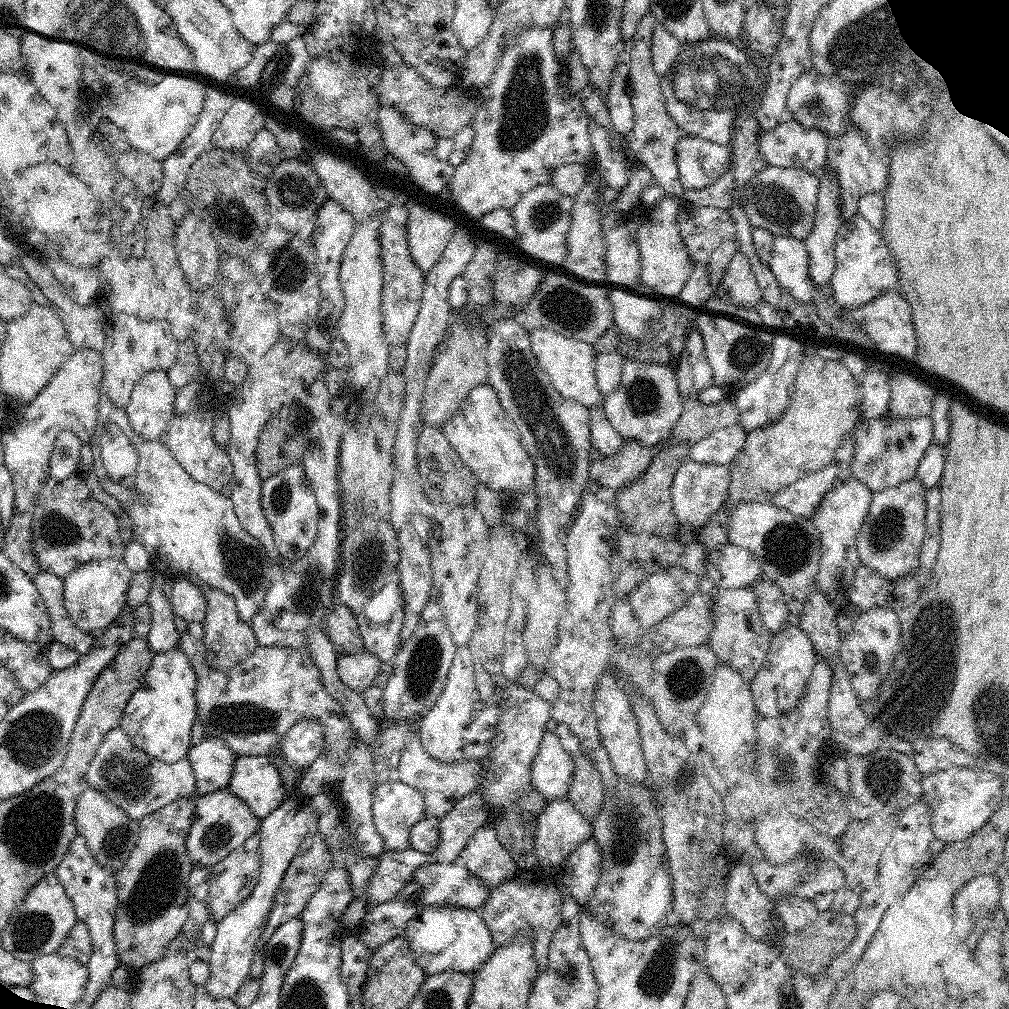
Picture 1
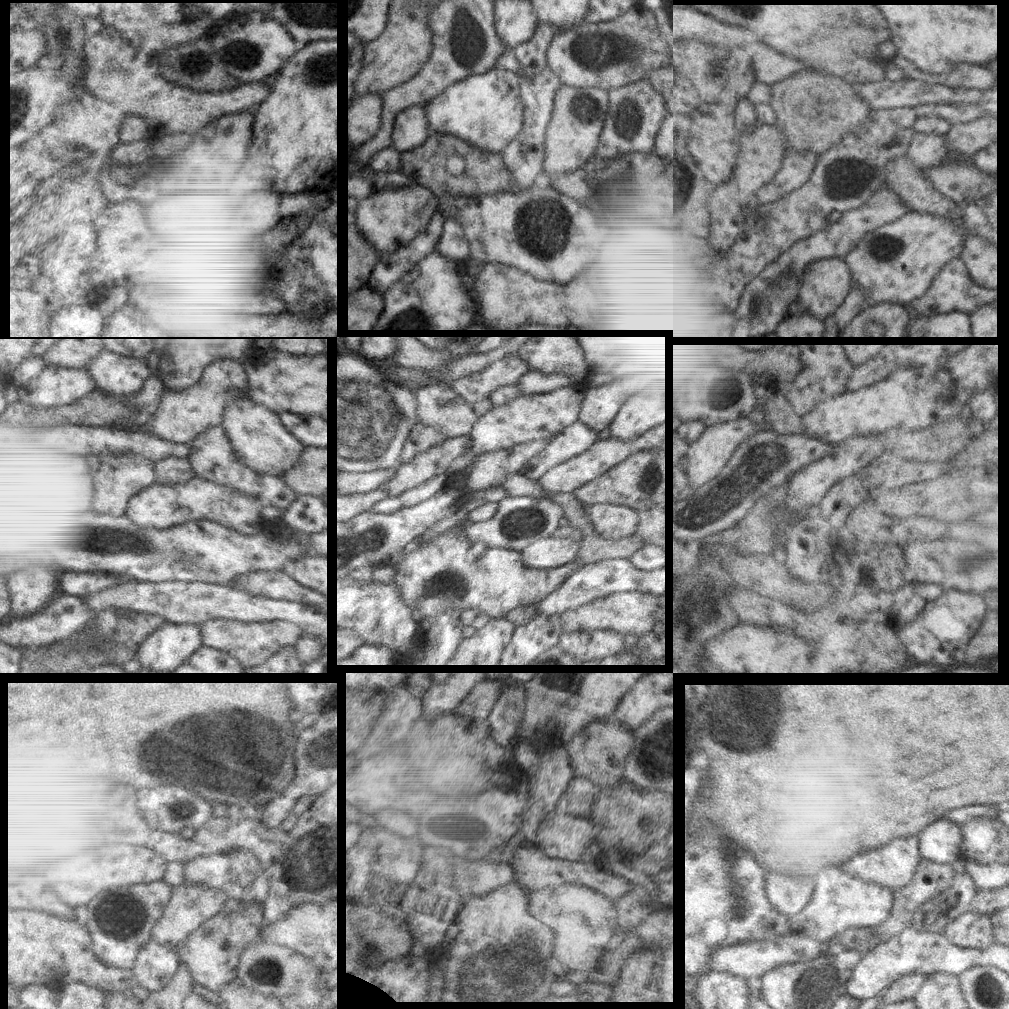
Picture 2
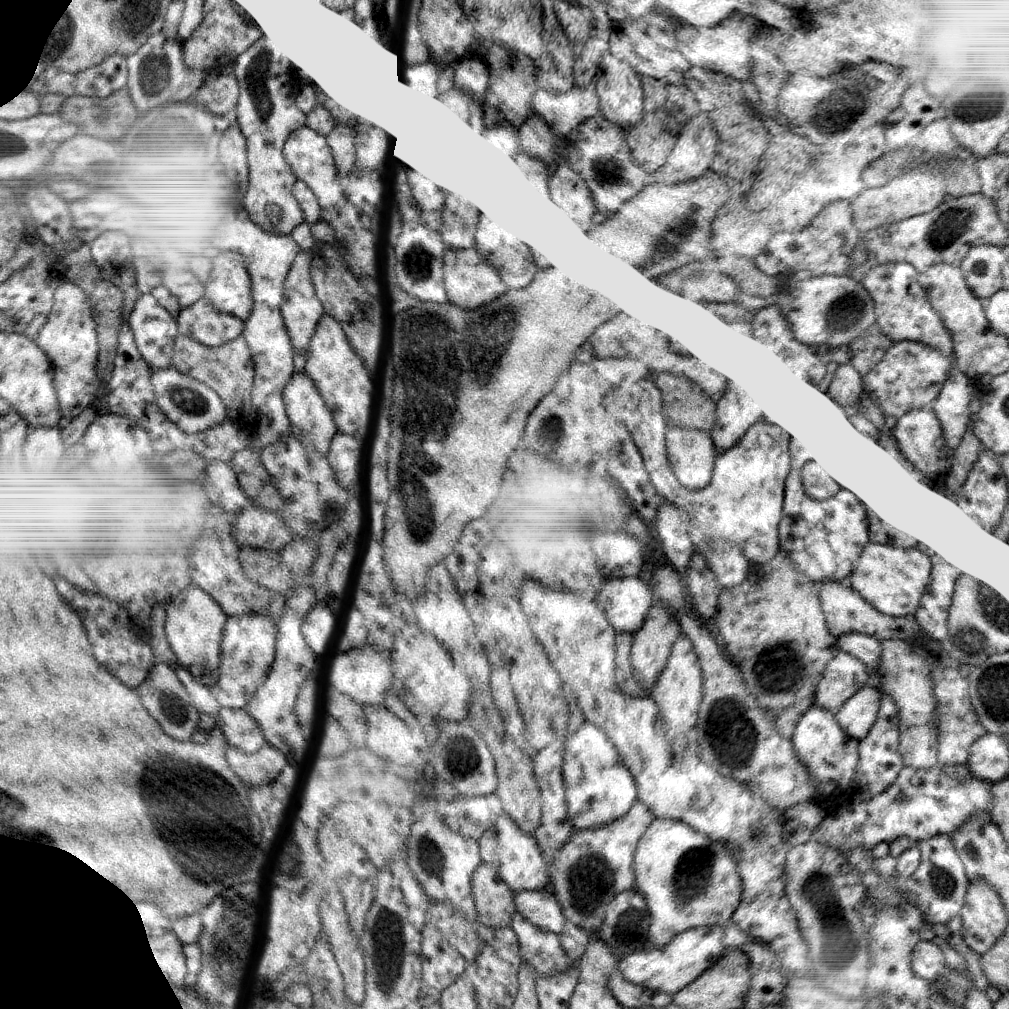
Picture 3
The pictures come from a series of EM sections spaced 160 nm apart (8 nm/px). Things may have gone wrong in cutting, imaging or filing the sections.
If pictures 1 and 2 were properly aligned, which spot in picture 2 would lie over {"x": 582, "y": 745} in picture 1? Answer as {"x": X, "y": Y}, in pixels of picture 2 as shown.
{"x": 24, "y": 371}

